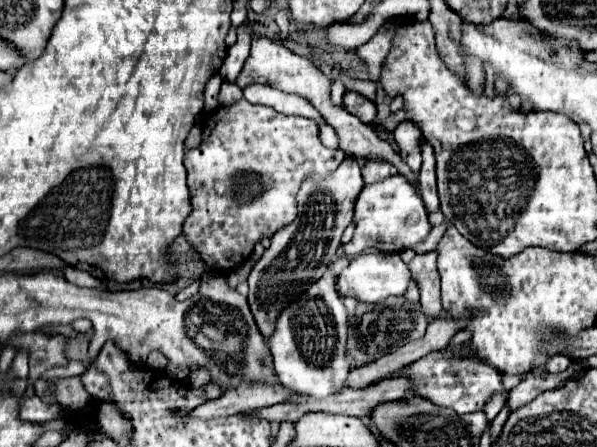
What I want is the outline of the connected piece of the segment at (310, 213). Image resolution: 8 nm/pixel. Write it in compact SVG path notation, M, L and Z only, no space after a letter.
M346 156L346 160L338 166L338 170L328 178L322 180L306 178L306 182L302 184L298 192L296 220L272 236L270 248L264 252L264 256L258 260L258 264L252 268L248 276L250 284L248 304L266 340L274 334L274 326L282 310L296 296L304 294L304 290L308 290L308 286L314 284L324 274L328 262L334 258L340 246L342 232L352 222L354 204L362 188L364 180L360 174L360 166L352 156Z

